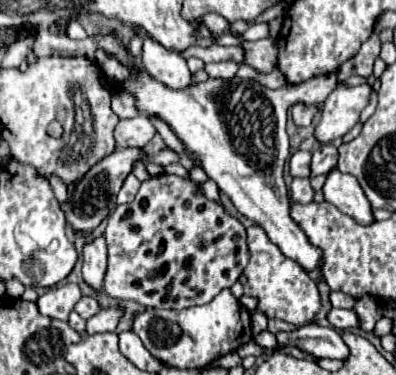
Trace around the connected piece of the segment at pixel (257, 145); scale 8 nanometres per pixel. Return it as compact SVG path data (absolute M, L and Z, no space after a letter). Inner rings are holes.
M132 69L132 77L124 81L120 89L136 95L136 105L142 113L164 119L184 145L202 161L208 177L230 197L234 207L244 217L260 225L286 257L300 263L306 271L312 271L320 267L322 251L312 247L304 231L292 221L288 191L282 177L284 163L290 155L286 113L288 107L298 101L312 101L312 105L320 107L336 85L338 79L332 73L304 81L302 85L284 85L276 91L240 77L234 77L232 81L208 79L206 83L172 91L148 77L144 71ZM236 87L240 87L240 97L234 95Z

